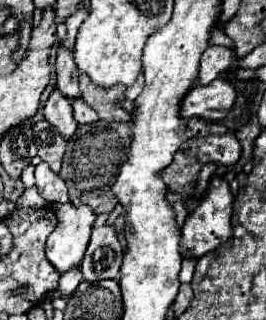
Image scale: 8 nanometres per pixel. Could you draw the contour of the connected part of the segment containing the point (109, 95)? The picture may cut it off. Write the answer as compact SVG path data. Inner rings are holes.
M79 72L78 82L81 98L90 107L94 107L94 111L100 115L100 119L104 119L104 121L130 121L132 119L132 115L120 107L120 103L126 101L124 85L114 85L112 89L102 89L102 87L96 87L82 72Z

